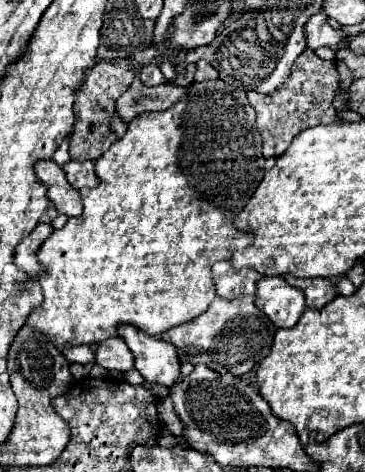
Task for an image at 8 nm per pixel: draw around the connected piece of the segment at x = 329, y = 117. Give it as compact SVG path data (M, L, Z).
M305 50L291 68L291 74L283 86L279 86L271 94L249 92L249 102L257 112L257 126L263 136L263 156L273 158L281 156L291 140L307 128L317 124L331 124L339 118L335 116L335 108L331 106L335 98L335 90L339 88L339 74L333 60L321 60L313 50Z

